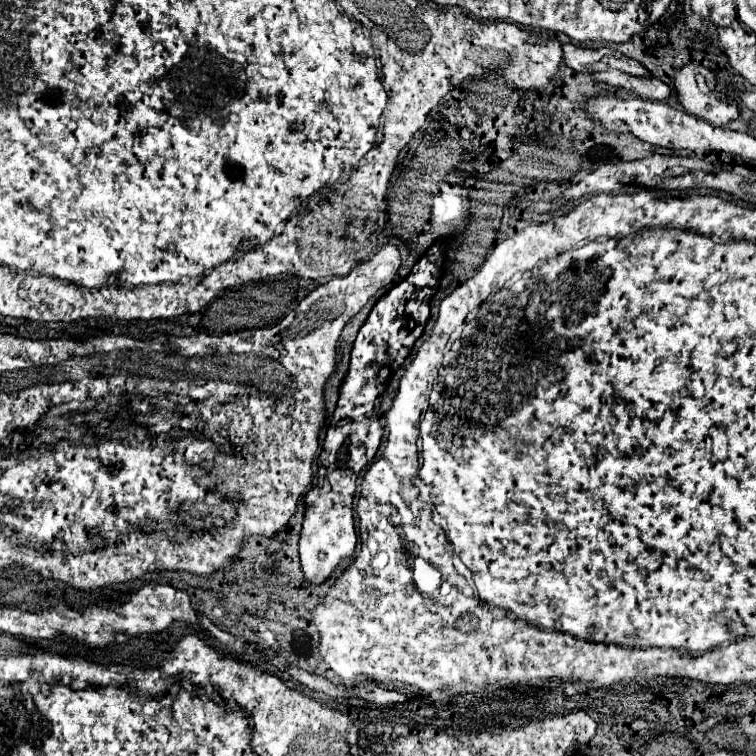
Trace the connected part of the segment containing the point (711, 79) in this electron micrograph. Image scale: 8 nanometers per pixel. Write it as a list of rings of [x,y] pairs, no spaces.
[[[681,66],[673,76],[673,94],[689,114],[715,126],[729,124],[739,116],[735,100],[723,92],[713,72],[705,66]]]

